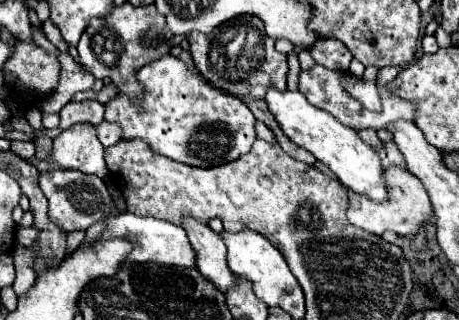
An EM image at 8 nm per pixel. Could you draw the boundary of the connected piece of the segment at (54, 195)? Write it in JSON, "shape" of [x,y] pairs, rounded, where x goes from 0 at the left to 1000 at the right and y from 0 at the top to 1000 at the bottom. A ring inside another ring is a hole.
{"shape":[[[107,531],[85,550],[85,581],[107,625],[107,688],[142,725],[159,725],[172,713],[190,719],[211,688],[237,669],[242,613],[216,550],[181,544],[172,531]]]}

